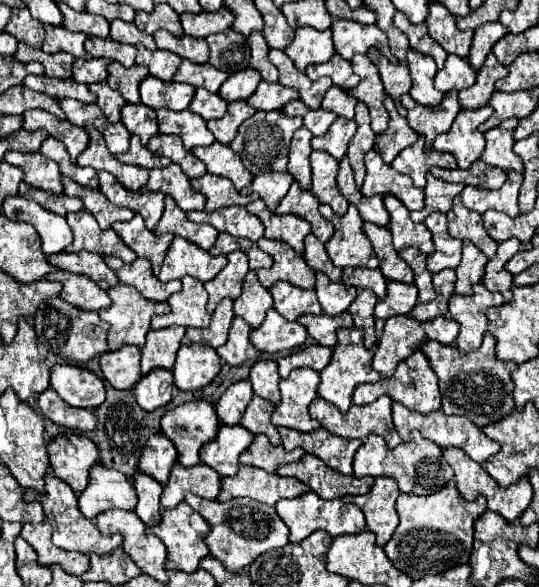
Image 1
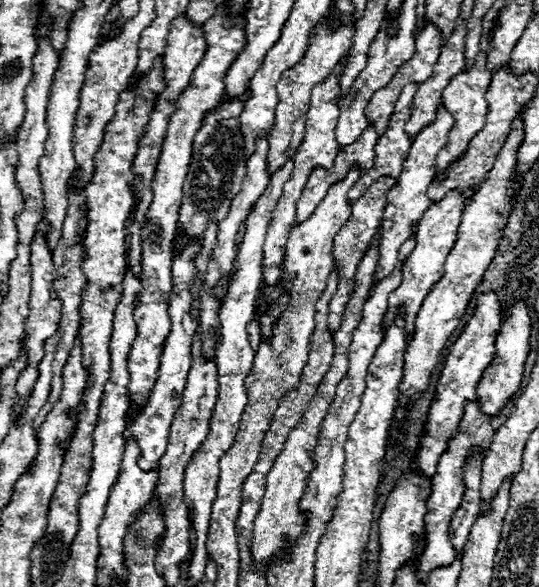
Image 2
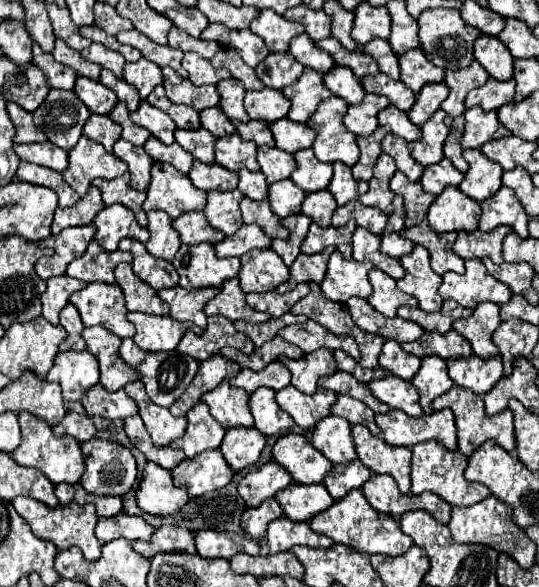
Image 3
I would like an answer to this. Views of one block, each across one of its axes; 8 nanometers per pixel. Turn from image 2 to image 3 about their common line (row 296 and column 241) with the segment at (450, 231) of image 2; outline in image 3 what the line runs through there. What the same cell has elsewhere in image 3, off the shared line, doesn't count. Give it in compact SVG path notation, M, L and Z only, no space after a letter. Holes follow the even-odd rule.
M228 380L218 384L218 388L206 392L202 402L210 406L212 416L228 430L234 426L254 426L250 408L248 408L248 392L242 388L232 388Z

